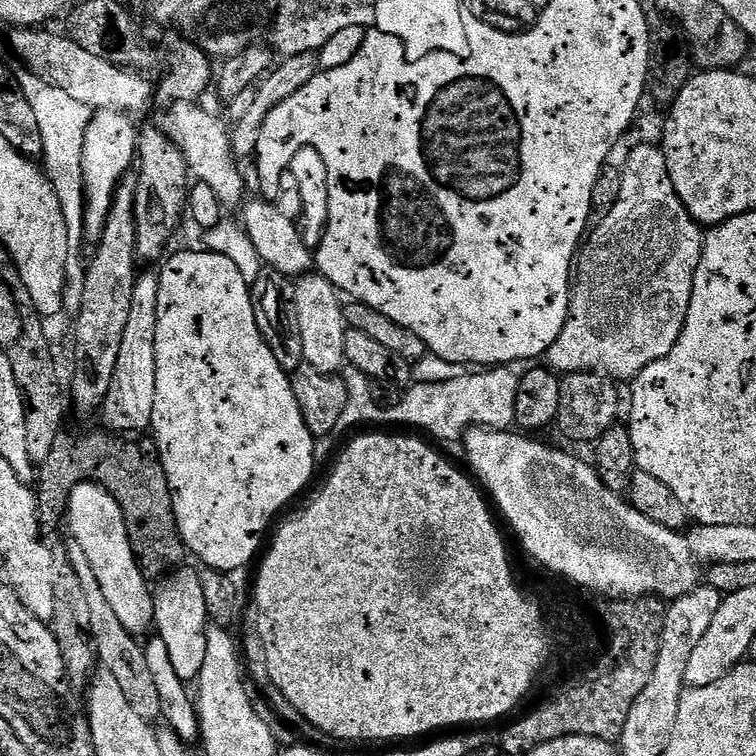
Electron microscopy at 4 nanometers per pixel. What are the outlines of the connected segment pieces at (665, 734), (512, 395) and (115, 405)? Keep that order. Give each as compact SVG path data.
M697 586L682 598L671 601L662 616L660 646L655 670L647 683L634 700L623 724L622 734L616 742L622 752L652 752L659 754L667 744L673 726L676 724L677 708L680 705L680 694L684 690L684 676L691 650L697 646L699 639L710 626L711 619L720 606L722 594L707 586Z
M498 366L491 370L478 370L468 373L462 378L455 378L440 383L424 383L410 386L410 390L390 409L382 412L378 408L368 407L368 390L362 385L367 383L367 376L360 371L353 371L350 394L347 408L335 426L334 433L321 437L313 443L313 455L317 461L324 461L333 450L337 435L352 426L358 425L363 418L370 422L382 424L404 424L420 428L440 440L456 441L473 427L490 427L493 431L507 431L514 423L514 402L517 400L517 391L522 386L513 369Z
M155 271L144 272L136 288L131 289L132 306L128 313L126 330L122 334L122 346L118 350L116 373L110 382L108 399L102 405L105 416L103 427L112 434L132 434L128 432L136 432L139 428L147 429L150 424L156 381L154 334L156 333L157 283L158 276Z

